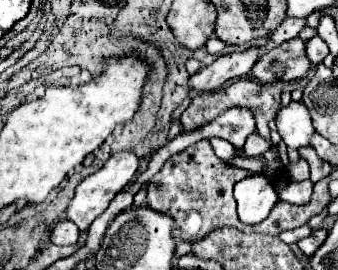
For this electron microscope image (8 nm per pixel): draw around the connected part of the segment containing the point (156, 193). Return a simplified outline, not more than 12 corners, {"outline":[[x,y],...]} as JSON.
{"outline":[[209,140],[171,156],[145,204],[191,244],[237,220],[233,184],[253,176],[221,162]]}

